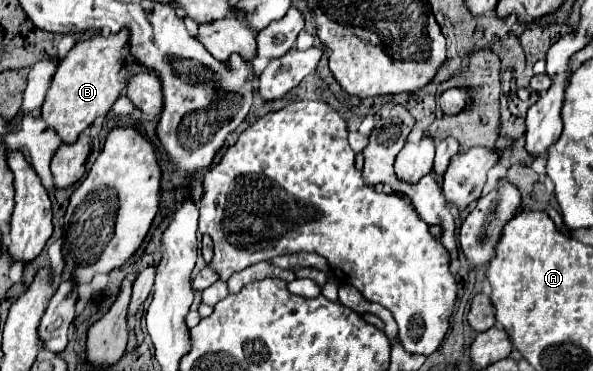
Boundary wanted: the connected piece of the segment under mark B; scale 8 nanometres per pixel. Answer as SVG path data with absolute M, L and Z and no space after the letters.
M120 30L118 34L110 36L94 34L90 38L78 40L78 44L60 62L42 106L42 120L48 128L54 128L60 134L62 142L72 144L80 136L80 132L94 124L96 118L106 116L116 98L122 94L126 80L122 80L118 74L126 64L126 58L122 54L122 50L126 48L128 30Z

